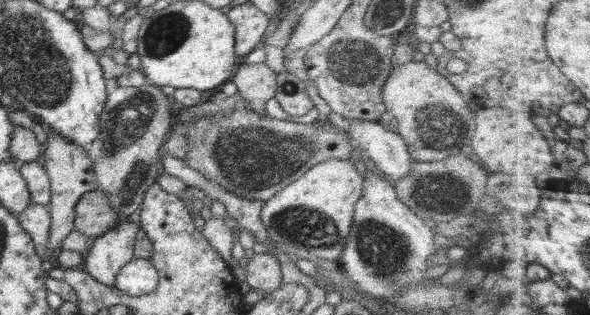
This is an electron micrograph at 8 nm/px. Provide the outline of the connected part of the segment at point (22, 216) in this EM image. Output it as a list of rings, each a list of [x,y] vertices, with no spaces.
[[[31,203],[20,214],[17,214],[16,218],[40,252],[45,254],[45,259],[53,260],[56,254],[46,247],[46,243],[49,242],[49,233],[51,233],[48,208],[41,204]]]

